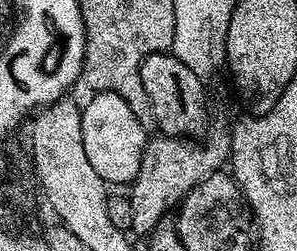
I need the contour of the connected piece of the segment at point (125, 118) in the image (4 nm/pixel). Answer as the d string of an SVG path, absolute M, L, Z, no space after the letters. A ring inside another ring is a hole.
M101 91L88 98L88 104L85 102L80 112L82 149L86 149L86 158L105 184L131 184L141 167L141 155L148 140L147 132L142 129L126 101L117 94Z

